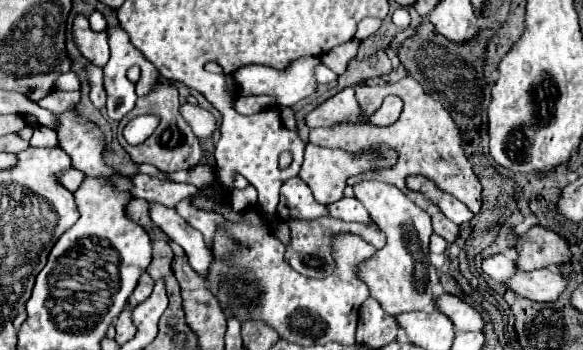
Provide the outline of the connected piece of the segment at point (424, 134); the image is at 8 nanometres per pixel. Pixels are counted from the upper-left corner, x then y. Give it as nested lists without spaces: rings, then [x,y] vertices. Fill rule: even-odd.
[[[405,77],[399,83],[393,83],[393,85],[387,85],[387,87],[369,87],[369,85],[355,87],[355,97],[357,97],[359,105],[363,107],[363,111],[367,115],[377,111],[387,95],[405,97],[405,107],[401,111],[401,117],[393,125],[389,125],[389,127],[373,127],[373,125],[349,125],[349,123],[343,123],[343,125],[325,127],[325,129],[311,129],[309,143],[319,145],[319,147],[339,147],[339,149],[353,151],[353,153],[357,153],[361,149],[367,149],[371,145],[377,145],[377,143],[387,143],[393,149],[397,149],[399,151],[399,161],[397,161],[397,165],[393,169],[389,169],[389,171],[369,171],[369,173],[363,173],[363,175],[359,173],[359,175],[351,177],[347,181],[347,185],[355,185],[355,183],[359,183],[363,179],[377,179],[377,181],[385,181],[385,183],[391,183],[391,185],[403,189],[403,193],[407,193],[409,199],[413,199],[419,207],[423,207],[431,215],[435,233],[441,235],[447,243],[455,243],[459,239],[461,227],[451,223],[441,213],[441,209],[437,205],[431,205],[431,201],[425,195],[421,195],[417,191],[411,191],[405,185],[405,179],[409,175],[425,175],[441,191],[451,193],[453,197],[463,201],[471,211],[479,213],[483,187],[479,183],[479,177],[473,173],[469,159],[463,153],[461,127],[453,121],[451,115],[447,115],[447,109],[443,109],[443,105],[439,105],[439,101],[435,101],[423,89],[423,85],[419,81],[415,81],[413,77]]]

